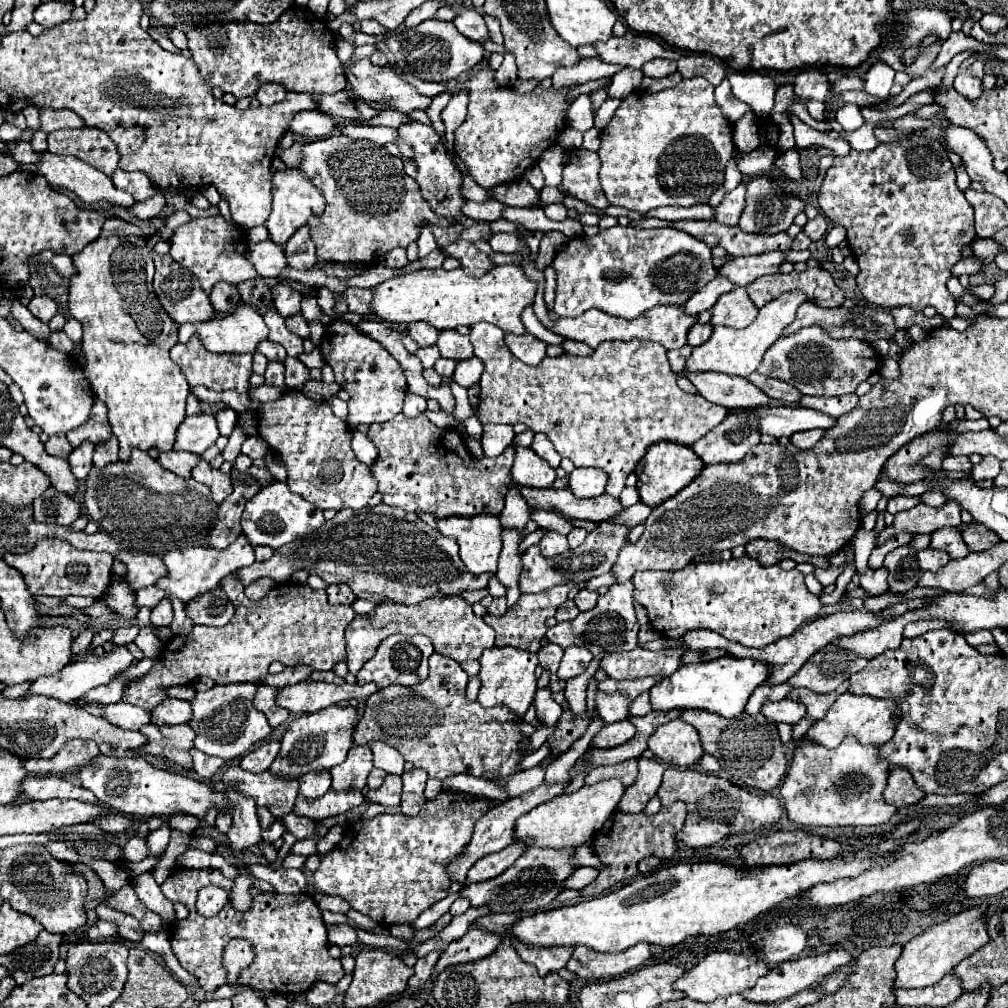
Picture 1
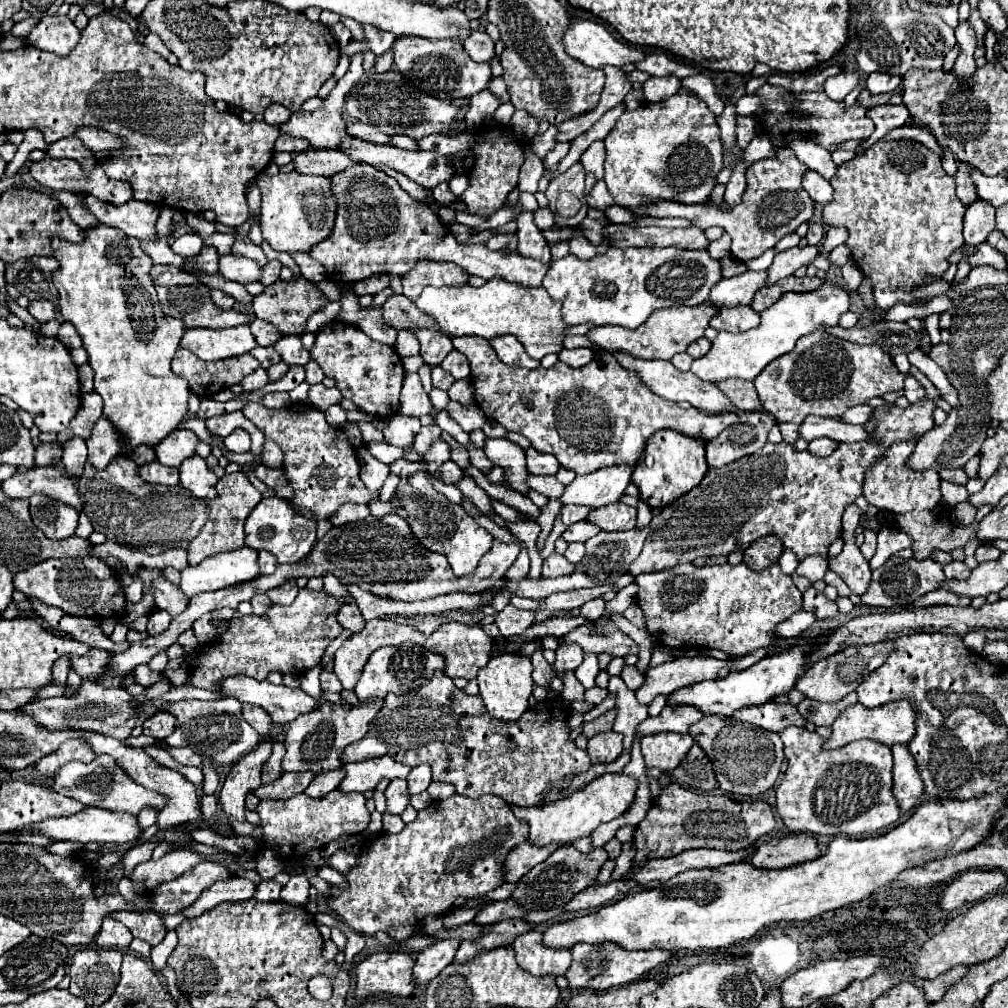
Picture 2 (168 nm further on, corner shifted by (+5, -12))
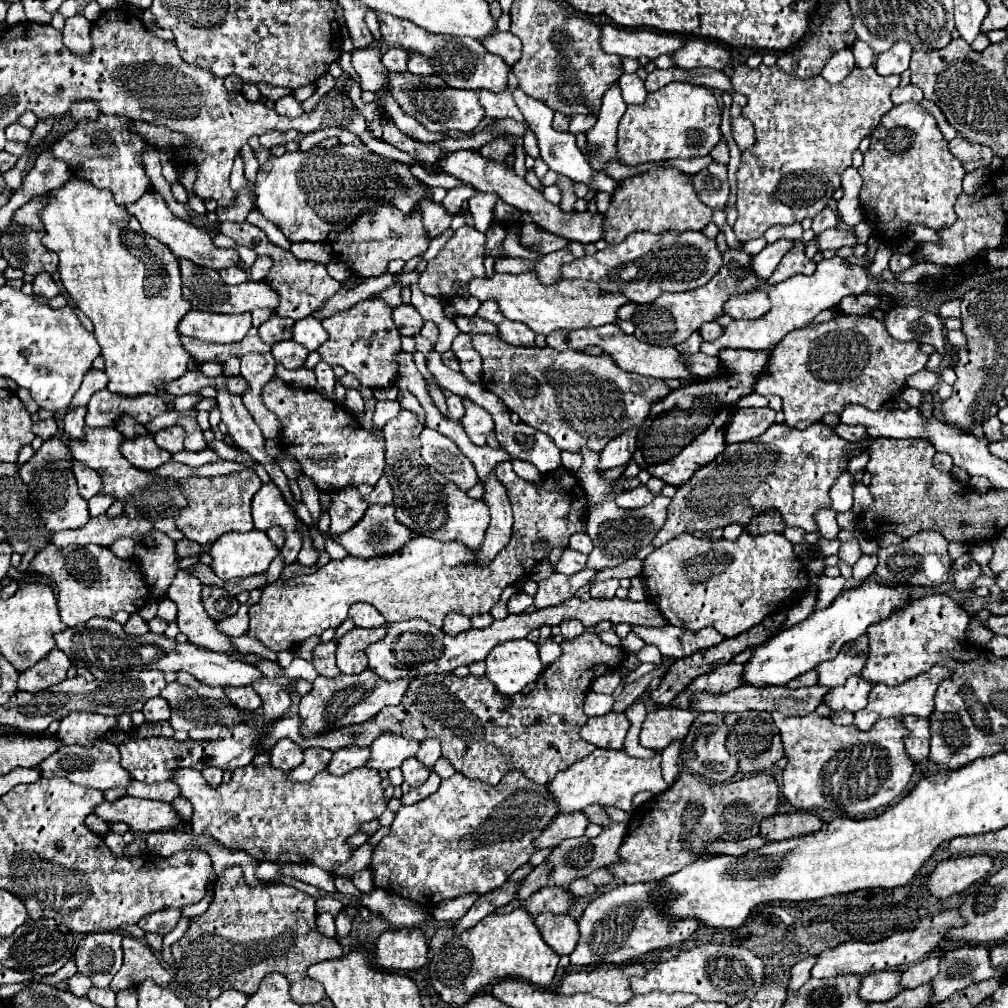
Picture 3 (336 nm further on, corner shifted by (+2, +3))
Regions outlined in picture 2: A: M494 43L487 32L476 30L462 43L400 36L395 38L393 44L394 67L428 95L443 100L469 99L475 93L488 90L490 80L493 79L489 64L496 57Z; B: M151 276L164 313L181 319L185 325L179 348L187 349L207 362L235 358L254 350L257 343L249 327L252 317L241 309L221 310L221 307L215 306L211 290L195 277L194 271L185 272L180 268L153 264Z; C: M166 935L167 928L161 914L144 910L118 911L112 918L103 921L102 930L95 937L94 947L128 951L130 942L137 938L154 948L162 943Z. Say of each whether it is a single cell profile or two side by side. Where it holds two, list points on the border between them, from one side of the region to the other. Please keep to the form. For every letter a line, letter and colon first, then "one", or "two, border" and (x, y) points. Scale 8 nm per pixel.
A: two, border (462, 43), (465, 51), (474, 60), (478, 62), (485, 61), (488, 64)
B: two, border (248, 324), (237, 324), (223, 328), (198, 326), (185, 329)
C: two, border (112, 918), (121, 922), (134, 937)

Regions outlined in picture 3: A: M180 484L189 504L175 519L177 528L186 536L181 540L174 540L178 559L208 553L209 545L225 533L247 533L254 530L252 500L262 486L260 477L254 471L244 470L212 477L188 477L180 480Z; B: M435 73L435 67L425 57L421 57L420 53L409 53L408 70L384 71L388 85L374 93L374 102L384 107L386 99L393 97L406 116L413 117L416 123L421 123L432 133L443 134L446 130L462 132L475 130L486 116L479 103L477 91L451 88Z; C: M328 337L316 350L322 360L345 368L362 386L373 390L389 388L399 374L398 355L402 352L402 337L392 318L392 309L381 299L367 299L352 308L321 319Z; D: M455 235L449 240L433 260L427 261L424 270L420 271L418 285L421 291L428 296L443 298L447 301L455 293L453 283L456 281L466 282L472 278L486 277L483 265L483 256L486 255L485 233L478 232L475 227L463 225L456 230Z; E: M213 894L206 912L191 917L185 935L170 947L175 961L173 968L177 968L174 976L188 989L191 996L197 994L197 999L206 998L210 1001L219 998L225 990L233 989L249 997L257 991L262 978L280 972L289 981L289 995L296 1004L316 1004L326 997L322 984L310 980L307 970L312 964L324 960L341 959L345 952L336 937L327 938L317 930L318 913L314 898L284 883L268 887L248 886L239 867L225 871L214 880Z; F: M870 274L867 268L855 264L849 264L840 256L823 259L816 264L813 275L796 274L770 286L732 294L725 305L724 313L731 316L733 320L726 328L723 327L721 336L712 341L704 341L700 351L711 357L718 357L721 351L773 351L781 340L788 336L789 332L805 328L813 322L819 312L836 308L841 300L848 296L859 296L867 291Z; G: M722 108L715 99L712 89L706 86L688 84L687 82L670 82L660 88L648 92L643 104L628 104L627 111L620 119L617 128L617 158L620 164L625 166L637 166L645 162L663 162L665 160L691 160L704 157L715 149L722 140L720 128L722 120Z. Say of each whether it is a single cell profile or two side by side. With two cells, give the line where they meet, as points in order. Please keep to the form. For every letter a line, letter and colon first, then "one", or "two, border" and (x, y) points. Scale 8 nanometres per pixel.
A: two, border (185, 537), (188, 537), (200, 546), (208, 546)
B: two, border (408, 70), (415, 74), (434, 74)
C: one
D: one
E: one
F: two, border (768, 289), (770, 307), (765, 313), (754, 319), (733, 319)
G: one

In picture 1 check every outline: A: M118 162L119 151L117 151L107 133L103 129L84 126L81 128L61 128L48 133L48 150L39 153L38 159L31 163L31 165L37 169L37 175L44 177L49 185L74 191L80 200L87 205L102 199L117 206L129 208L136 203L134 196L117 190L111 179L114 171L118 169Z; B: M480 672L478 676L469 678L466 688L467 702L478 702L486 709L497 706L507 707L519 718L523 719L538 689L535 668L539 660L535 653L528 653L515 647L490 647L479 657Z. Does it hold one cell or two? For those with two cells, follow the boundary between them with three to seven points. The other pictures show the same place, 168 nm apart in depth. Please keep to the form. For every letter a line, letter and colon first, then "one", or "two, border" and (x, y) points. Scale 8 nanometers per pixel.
A: two, border (47, 150), (56, 154), (78, 157), (98, 168), (110, 178)
B: two, border (478, 675), (480, 680), (480, 686), (477, 691), (478, 701)

